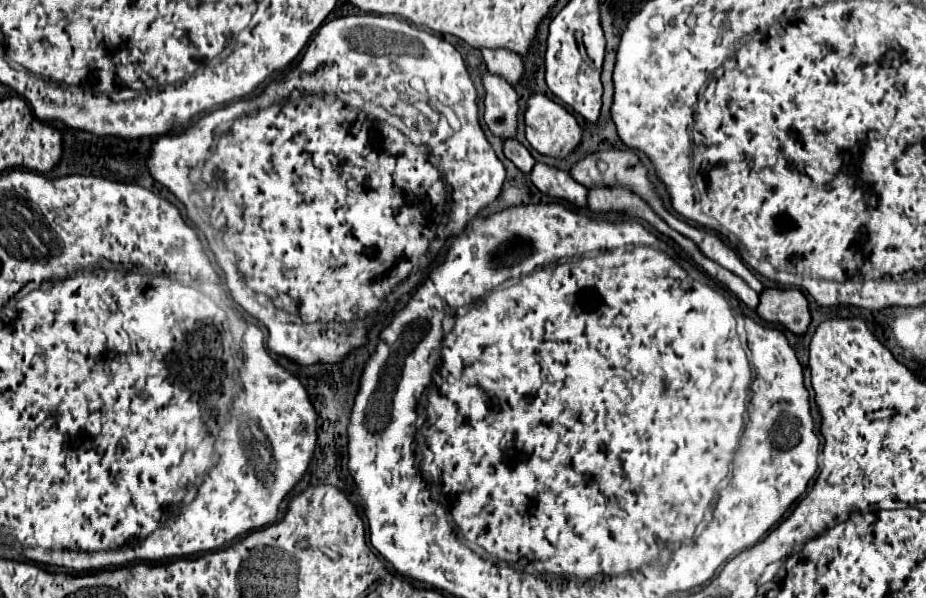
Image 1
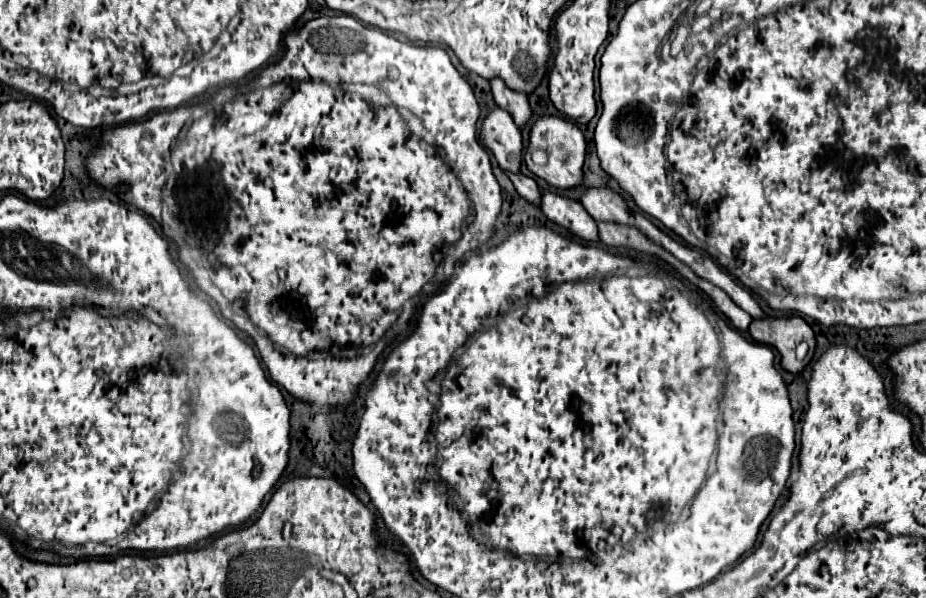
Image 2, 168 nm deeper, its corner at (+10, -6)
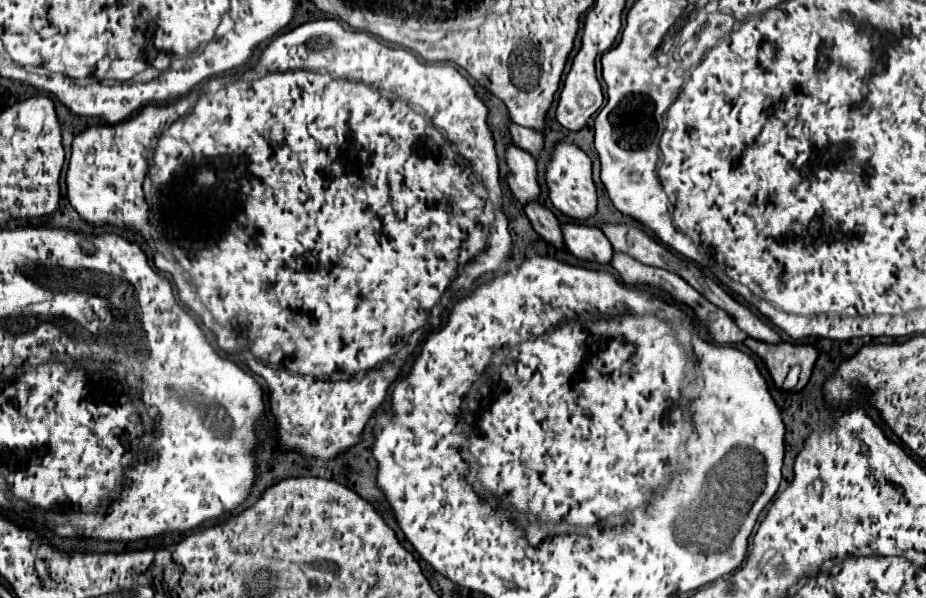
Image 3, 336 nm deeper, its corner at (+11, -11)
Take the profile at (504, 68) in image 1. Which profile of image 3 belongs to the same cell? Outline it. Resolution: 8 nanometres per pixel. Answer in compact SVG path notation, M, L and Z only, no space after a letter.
M510 123L510 135L512 135L512 141L514 145L522 147L524 151L532 153L534 157L538 157L540 149L542 149L542 143L544 143L544 137L540 131L536 129L526 129L526 127L520 127L516 123Z

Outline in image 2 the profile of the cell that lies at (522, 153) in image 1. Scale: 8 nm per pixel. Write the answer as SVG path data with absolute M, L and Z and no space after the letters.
M507 174L513 182L513 186L517 188L517 192L527 200L531 202L533 206L539 206L539 200L541 200L541 190L537 186L537 182L533 178L527 178L523 174Z

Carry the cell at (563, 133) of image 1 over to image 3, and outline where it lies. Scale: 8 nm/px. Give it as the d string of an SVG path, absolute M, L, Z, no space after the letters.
M558 141L554 145L550 163L544 173L544 181L550 193L550 201L564 215L574 219L588 219L596 213L596 187L592 181L592 161L578 145L570 141Z

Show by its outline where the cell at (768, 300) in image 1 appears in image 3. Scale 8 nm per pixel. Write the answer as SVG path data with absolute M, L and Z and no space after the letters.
M748 337L744 341L756 355L760 355L776 383L776 387L782 387L788 371L794 367L794 365L800 365L802 367L802 373L800 373L800 381L796 385L794 391L800 391L808 379L810 379L810 373L812 373L812 367L818 359L818 351L812 343L786 343L786 341L780 341L780 343L764 343L764 341L758 341L758 339L752 339Z

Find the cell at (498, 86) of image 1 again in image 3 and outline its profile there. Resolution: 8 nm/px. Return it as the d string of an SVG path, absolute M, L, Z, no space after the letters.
M510 143L506 147L506 165L508 165L508 185L516 195L516 199L522 205L536 199L540 193L540 185L536 181L538 175L536 159L528 151Z

